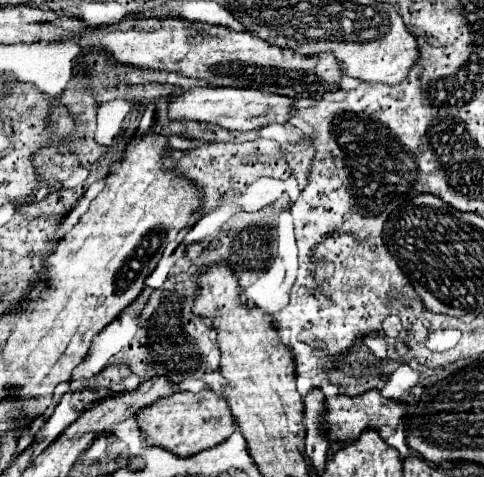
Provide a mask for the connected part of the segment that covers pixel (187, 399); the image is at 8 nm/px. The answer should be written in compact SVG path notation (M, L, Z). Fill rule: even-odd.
M204 388L198 394L176 392L168 398L160 398L152 406L140 410L138 424L146 436L156 440L156 444L164 446L166 450L170 450L182 458L188 458L202 450L214 448L214 446L222 444L234 432L234 418L230 414L228 402L210 388Z

